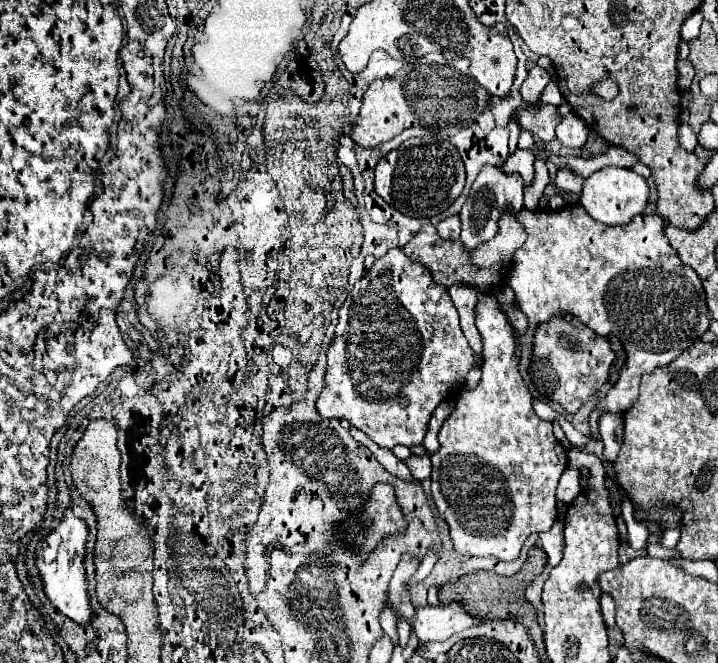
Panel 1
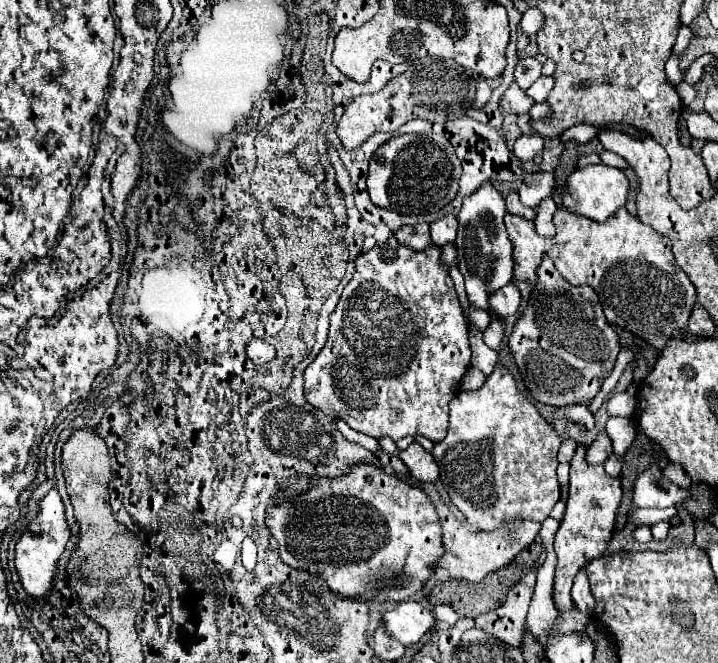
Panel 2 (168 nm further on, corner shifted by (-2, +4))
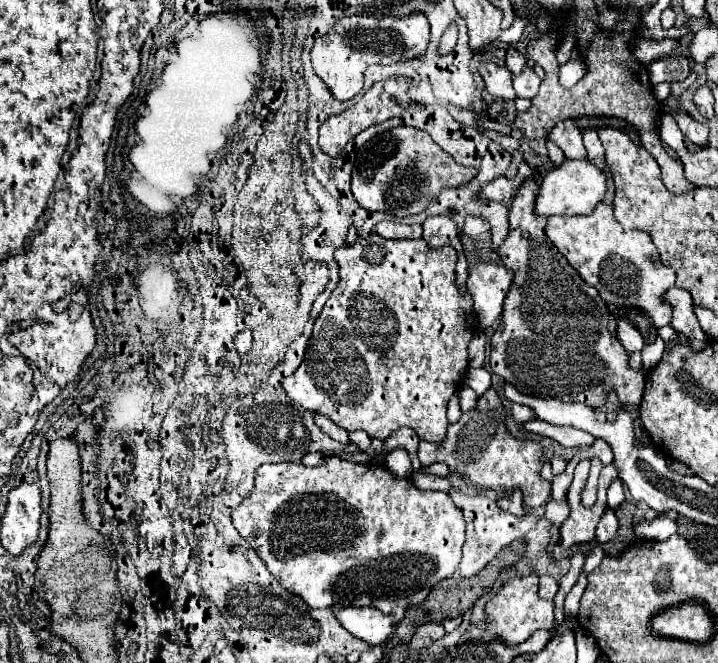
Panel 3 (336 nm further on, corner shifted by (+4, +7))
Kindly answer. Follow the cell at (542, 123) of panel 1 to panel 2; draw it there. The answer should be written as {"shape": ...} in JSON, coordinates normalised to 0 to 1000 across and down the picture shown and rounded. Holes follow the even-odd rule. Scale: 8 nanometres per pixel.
{"shape":[[[713,125],[710,134],[702,140],[702,146],[696,149],[696,161],[708,170],[716,170],[716,173],[735,173],[735,167],[741,164],[744,158],[744,149],[735,146],[724,131],[721,125]]]}

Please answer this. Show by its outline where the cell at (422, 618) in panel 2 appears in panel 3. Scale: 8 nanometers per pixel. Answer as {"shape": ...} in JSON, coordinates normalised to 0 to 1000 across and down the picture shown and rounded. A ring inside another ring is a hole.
{"shape":[[[465,917],[465,926],[476,947],[515,974],[535,968],[549,953],[546,929],[535,929],[518,917]]]}

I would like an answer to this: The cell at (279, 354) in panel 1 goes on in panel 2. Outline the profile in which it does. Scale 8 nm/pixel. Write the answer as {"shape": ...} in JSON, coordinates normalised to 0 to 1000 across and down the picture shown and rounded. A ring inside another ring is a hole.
{"shape":[[[351,511],[345,520],[343,520],[343,535],[357,548],[357,551],[368,551],[373,544],[382,541],[384,535],[384,526],[379,520],[373,520],[370,514],[365,511]]]}

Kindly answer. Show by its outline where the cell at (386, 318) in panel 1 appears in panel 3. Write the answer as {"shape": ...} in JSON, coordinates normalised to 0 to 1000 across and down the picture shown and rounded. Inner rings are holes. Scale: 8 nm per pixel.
{"shape":[[[515,353],[510,359],[499,359],[493,368],[487,371],[476,371],[465,380],[465,392],[474,401],[474,422],[462,440],[462,446],[457,449],[457,456],[451,459],[448,471],[443,474],[437,495],[435,495],[435,507],[429,513],[429,525],[423,534],[423,546],[415,552],[415,558],[396,573],[396,588],[398,594],[418,609],[421,615],[440,621],[440,624],[451,624],[454,630],[460,630],[465,640],[471,640],[479,649],[507,649],[515,661],[529,661],[535,664],[543,652],[554,649],[557,643],[568,643],[574,646],[585,664],[596,664],[604,670],[618,670],[621,664],[621,646],[624,646],[624,633],[621,633],[621,609],[627,603],[627,597],[635,591],[638,576],[643,573],[643,567],[649,564],[652,555],[652,519],[663,505],[664,486],[660,474],[657,474],[657,446],[655,440],[643,440],[635,431],[635,392],[638,383],[630,371],[616,371],[610,377],[599,377],[596,368],[591,368],[591,362],[538,362],[526,353]]]}

